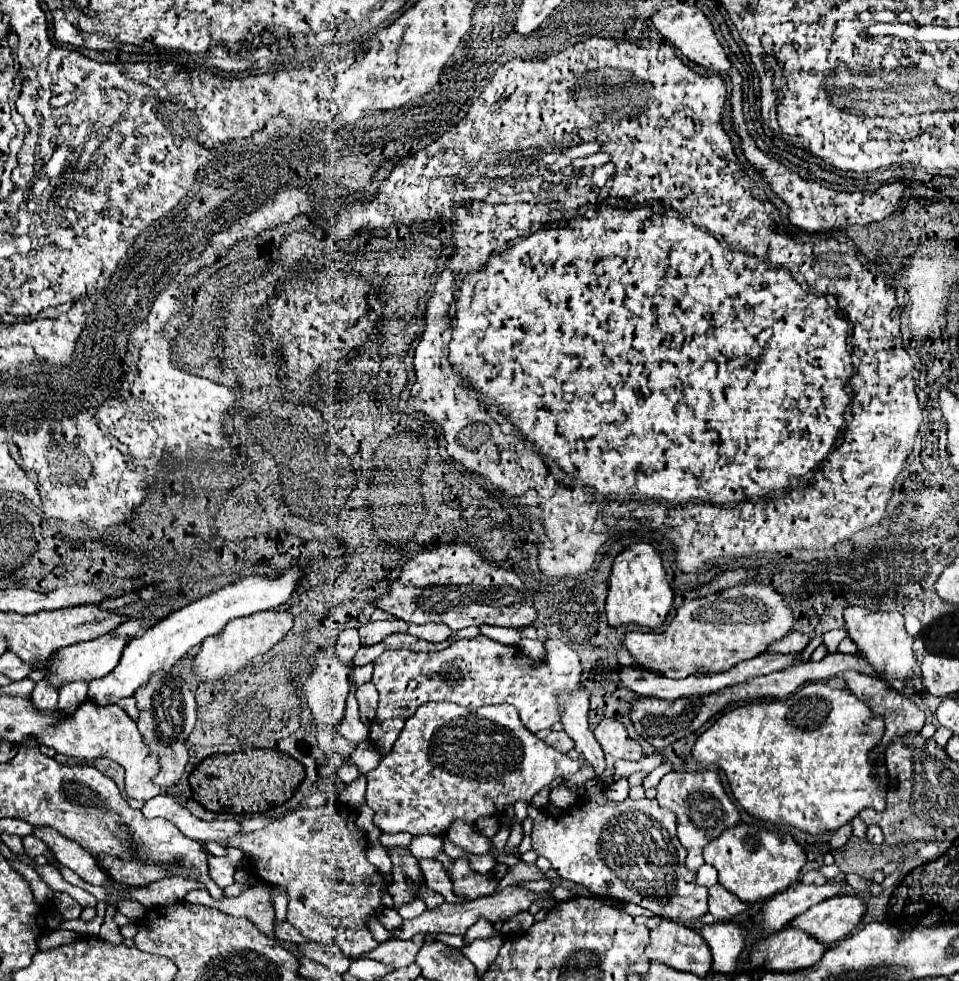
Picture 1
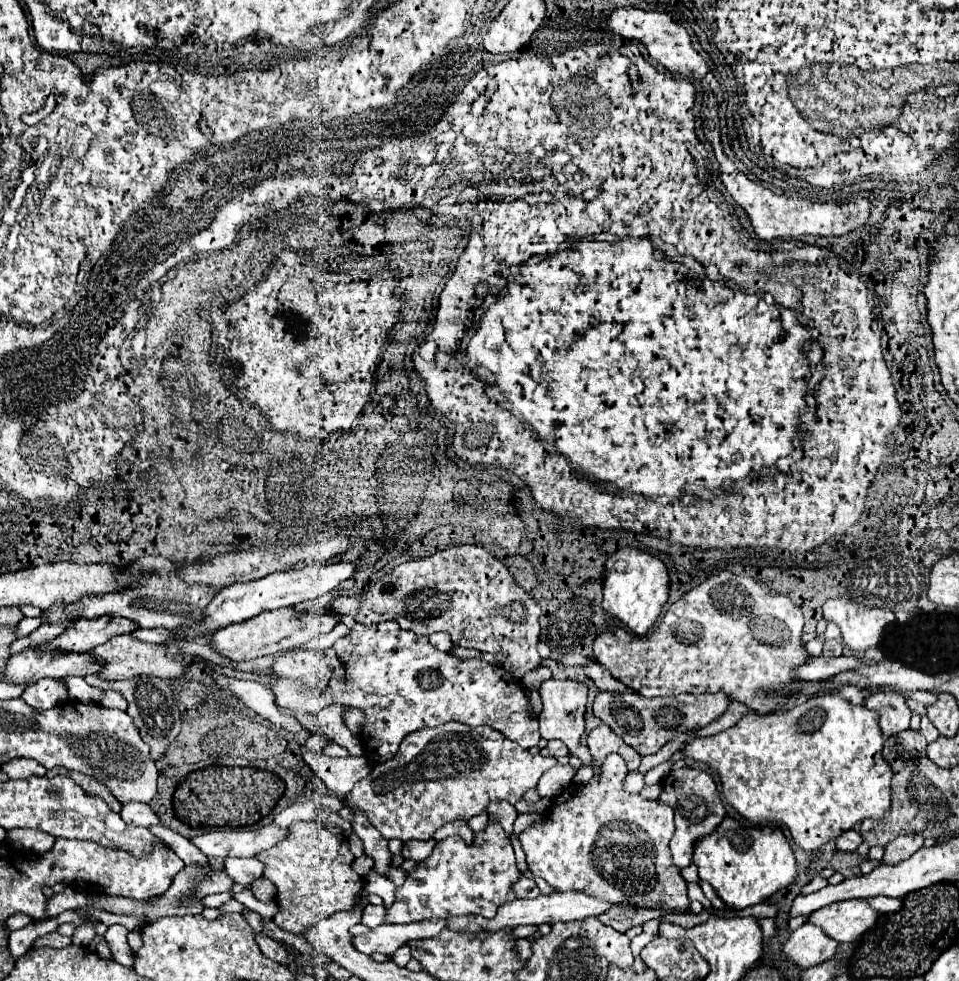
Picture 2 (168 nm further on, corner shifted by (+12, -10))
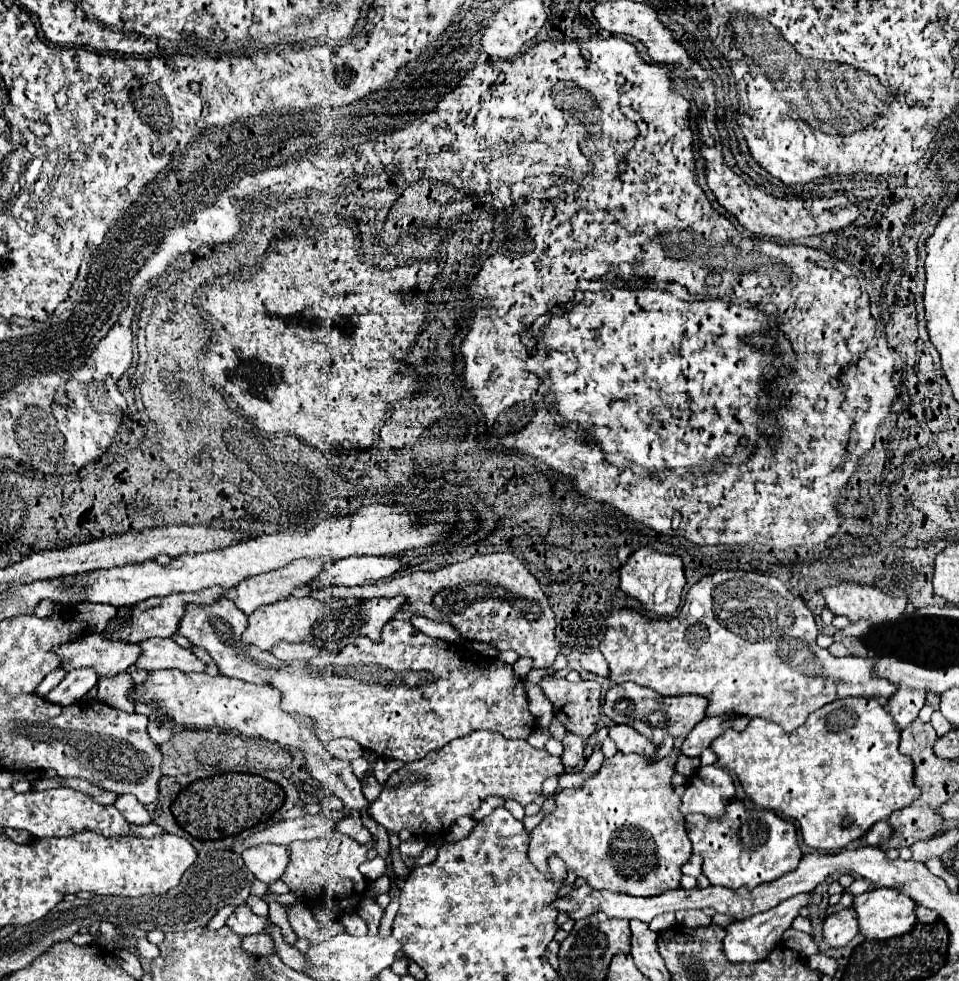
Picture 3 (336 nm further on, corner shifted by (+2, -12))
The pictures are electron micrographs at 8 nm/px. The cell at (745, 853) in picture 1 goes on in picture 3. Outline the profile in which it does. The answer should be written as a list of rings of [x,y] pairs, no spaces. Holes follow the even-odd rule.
[[[738,799],[728,801],[728,811],[720,819],[710,819],[700,813],[688,815],[686,829],[692,841],[692,851],[704,859],[702,873],[712,885],[752,889],[790,873],[802,859],[796,827],[790,821],[780,819],[768,809],[748,809]]]

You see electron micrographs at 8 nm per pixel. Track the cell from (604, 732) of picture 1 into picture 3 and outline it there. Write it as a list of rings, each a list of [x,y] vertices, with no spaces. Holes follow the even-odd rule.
[[[614,725],[610,729],[610,735],[608,735],[618,751],[622,753],[638,753],[638,755],[644,755],[648,759],[652,759],[652,755],[668,755],[668,751],[672,751],[672,741],[666,737],[666,741],[662,743],[662,747],[656,747],[652,745],[652,741],[648,741],[646,737],[642,737],[640,733],[636,733],[632,727],[628,725]]]

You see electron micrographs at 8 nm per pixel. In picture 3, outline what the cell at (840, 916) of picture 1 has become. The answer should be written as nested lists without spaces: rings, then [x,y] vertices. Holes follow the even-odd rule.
[[[892,887],[854,895],[852,901],[858,929],[868,939],[890,939],[908,933],[916,923],[914,907],[916,903],[910,897]]]

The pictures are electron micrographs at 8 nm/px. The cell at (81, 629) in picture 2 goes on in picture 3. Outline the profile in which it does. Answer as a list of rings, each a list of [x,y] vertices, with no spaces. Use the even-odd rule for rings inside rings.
[[[214,587],[214,589],[200,591],[200,593],[178,593],[178,595],[168,595],[168,597],[146,599],[144,603],[136,603],[136,607],[128,607],[128,611],[130,611],[128,619],[124,619],[124,617],[114,619],[114,629],[110,633],[102,633],[102,637],[108,641],[128,641],[128,643],[140,643],[150,637],[172,637],[178,627],[178,621],[184,615],[186,603],[190,603],[190,601],[192,603],[212,603],[214,599],[222,597],[224,593],[226,593],[226,589]]]

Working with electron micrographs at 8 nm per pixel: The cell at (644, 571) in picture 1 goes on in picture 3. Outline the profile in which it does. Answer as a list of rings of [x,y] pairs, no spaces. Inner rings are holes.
[[[642,547],[634,551],[628,561],[620,567],[620,589],[638,599],[644,609],[652,615],[672,615],[680,605],[680,595],[686,585],[682,559],[676,555],[664,555],[650,547]]]

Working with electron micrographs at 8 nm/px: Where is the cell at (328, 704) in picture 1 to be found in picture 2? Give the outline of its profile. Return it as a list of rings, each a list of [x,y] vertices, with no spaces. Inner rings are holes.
[[[292,649],[280,655],[272,663],[272,669],[284,677],[298,677],[312,689],[326,689],[326,681],[330,681],[326,657],[322,651],[314,649]]]

